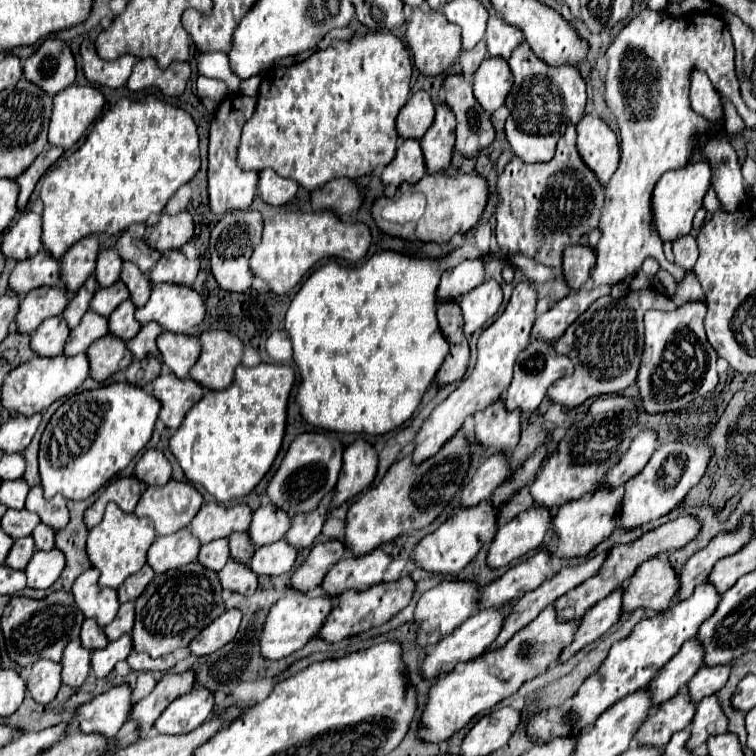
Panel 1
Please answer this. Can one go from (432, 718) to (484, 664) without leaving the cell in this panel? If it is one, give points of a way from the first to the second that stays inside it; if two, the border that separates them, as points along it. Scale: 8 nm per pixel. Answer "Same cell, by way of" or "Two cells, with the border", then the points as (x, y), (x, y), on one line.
Same cell, by way of (463, 693)

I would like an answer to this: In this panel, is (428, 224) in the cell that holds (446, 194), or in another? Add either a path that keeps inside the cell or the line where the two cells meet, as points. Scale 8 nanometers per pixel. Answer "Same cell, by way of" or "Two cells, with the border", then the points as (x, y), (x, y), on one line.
Same cell, by way of (446, 206)

